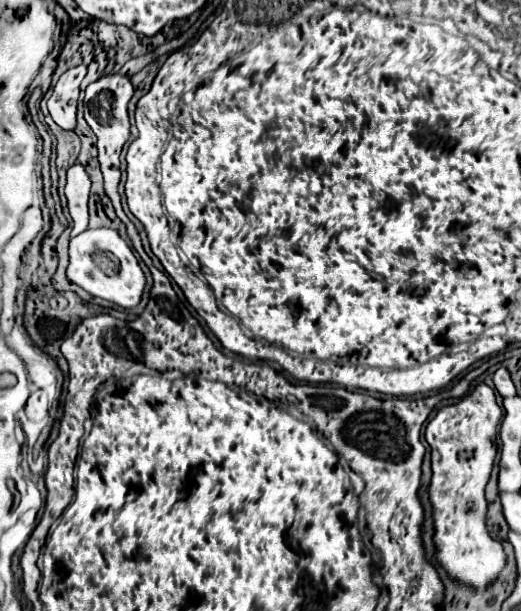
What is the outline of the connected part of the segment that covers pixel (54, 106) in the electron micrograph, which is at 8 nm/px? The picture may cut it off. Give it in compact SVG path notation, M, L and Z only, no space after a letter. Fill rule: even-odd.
M86 65L68 69L56 83L52 97L48 99L48 111L54 123L66 131L76 127L76 105L80 93L80 81L86 75Z

